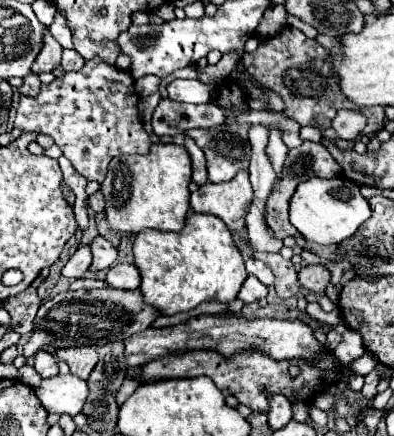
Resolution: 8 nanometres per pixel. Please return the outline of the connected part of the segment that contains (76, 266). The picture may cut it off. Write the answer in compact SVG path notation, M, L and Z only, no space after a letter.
M79 246L77 252L69 258L69 262L63 266L61 274L63 274L65 278L73 278L73 280L83 278L83 274L85 274L85 272L89 270L89 266L91 266L91 258L93 258L93 254L91 254L89 246Z

